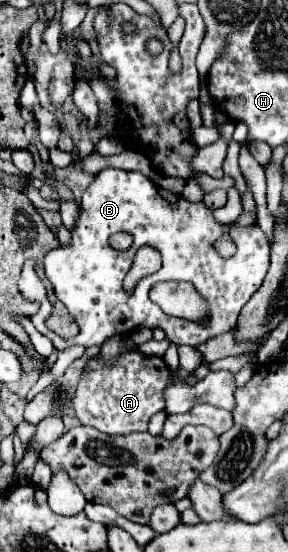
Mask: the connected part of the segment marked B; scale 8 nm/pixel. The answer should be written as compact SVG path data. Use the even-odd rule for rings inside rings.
M104 168L96 174L94 182L82 196L80 216L72 230L70 242L44 256L46 276L52 282L58 300L62 300L76 318L80 334L72 340L62 340L48 330L46 318L50 316L50 300L46 298L44 286L36 276L34 264L24 264L18 290L26 300L40 304L38 314L32 316L32 324L40 334L50 338L58 350L66 350L72 344L82 344L86 348L102 346L112 336L128 336L136 326L146 326L150 330L162 328L166 338L176 346L198 346L208 340L208 336L224 334L236 326L242 306L262 284L264 270L268 270L270 244L258 226L232 226L228 232L234 238L238 252L226 260L212 246L222 236L222 224L214 220L212 210L206 208L204 202L188 202L182 194L170 194L140 172ZM116 232L132 234L134 244L130 250L118 252L110 248L108 238ZM140 246L156 248L162 254L162 268L156 274L140 280L132 294L126 294L122 290L122 280L128 274L134 254ZM164 280L192 282L200 296L210 304L210 320L188 322L164 314L160 306L148 298L150 288Z

